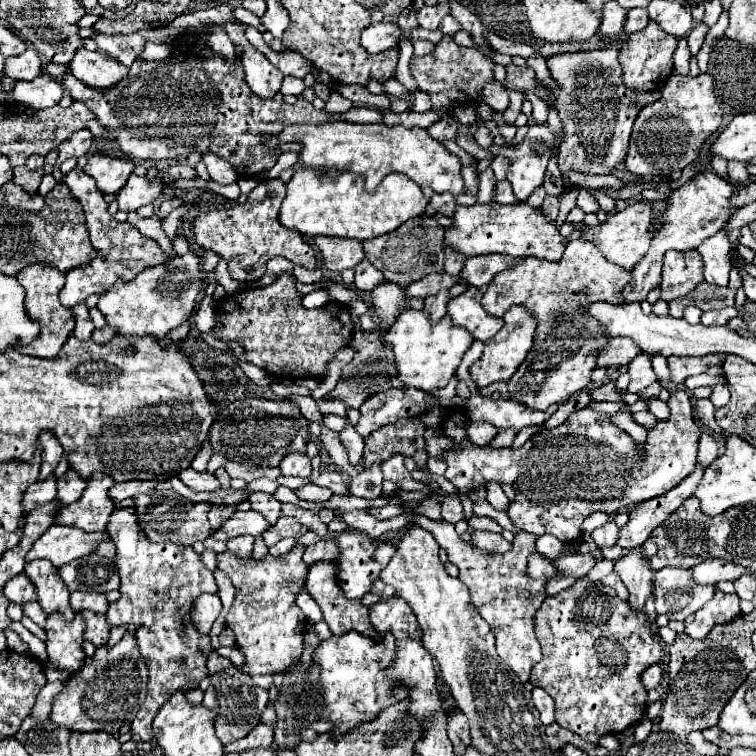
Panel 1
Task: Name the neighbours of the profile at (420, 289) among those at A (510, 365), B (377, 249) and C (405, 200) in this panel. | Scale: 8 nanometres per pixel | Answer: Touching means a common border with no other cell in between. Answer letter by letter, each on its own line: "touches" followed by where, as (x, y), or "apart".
A: apart
B: touches (423, 276)
C: apart

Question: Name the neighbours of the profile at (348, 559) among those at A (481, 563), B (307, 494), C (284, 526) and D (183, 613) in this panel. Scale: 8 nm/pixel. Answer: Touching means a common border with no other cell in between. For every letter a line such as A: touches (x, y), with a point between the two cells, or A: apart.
A: touches (364, 533)
B: apart
C: apart
D: apart

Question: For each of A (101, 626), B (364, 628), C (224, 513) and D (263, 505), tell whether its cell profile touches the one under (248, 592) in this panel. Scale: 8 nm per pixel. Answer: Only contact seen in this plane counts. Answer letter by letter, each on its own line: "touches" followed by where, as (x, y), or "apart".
A: apart
B: touches (305, 577)
C: apart
D: apart

